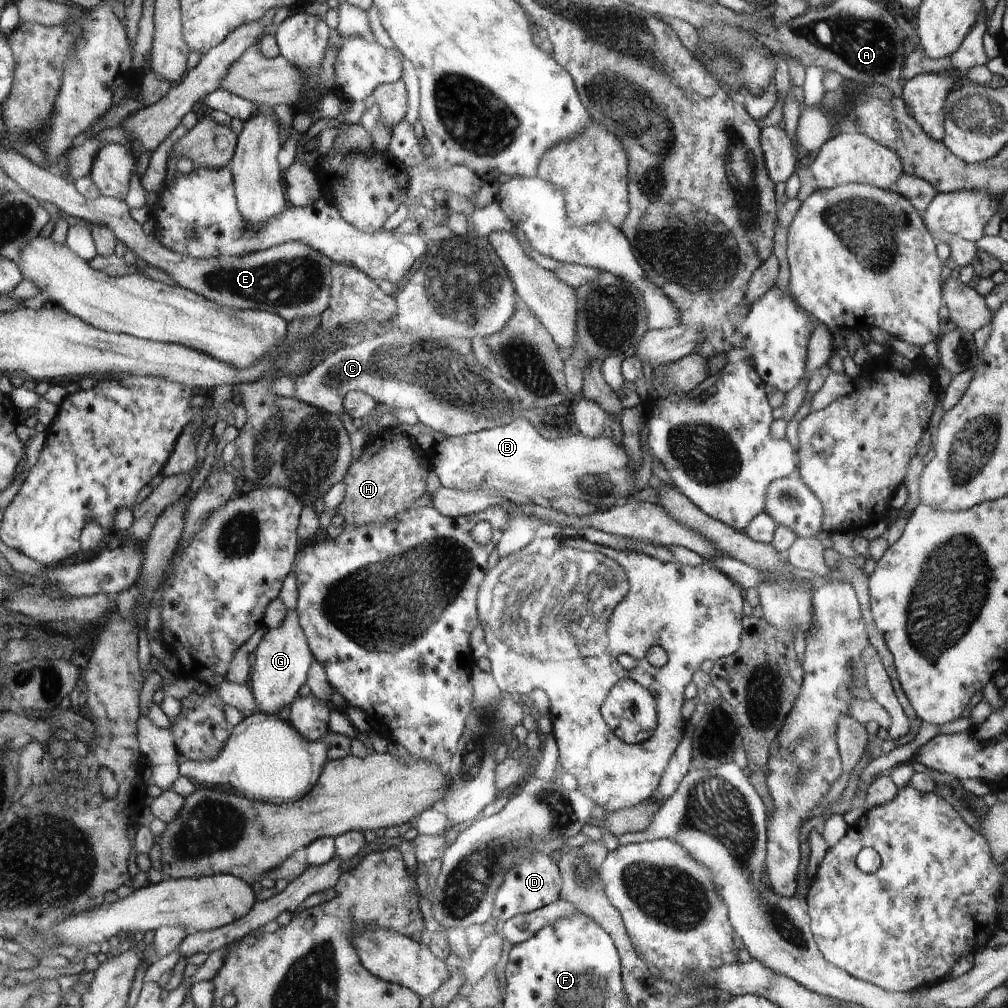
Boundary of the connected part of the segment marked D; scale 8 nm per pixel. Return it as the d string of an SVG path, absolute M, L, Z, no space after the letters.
M536 852L530 860L523 860L514 871L510 872L497 893L493 908L492 921L504 921L516 915L523 915L562 898L563 877L559 865L552 857Z

